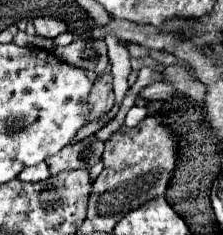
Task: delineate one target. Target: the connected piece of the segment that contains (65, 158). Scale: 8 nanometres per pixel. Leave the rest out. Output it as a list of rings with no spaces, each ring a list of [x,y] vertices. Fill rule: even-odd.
[[[82,140],[74,146],[62,148],[62,152],[48,156],[46,164],[50,166],[52,176],[62,170],[76,170],[76,168],[92,168],[104,152],[104,142],[100,140]]]

